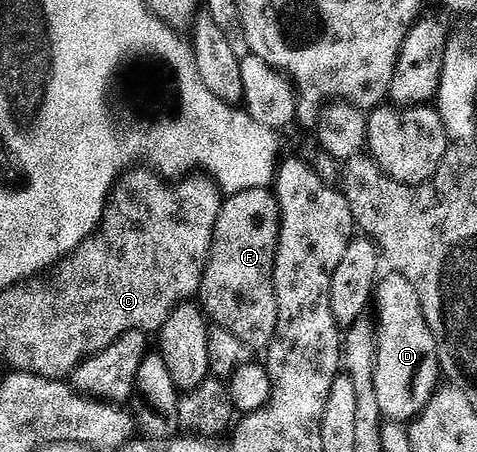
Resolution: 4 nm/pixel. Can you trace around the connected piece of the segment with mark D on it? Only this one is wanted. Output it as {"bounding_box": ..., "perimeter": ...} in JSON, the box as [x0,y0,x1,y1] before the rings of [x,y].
{"bounding_box":[374,301,442,423],"perimeter":[[[388,301],[375,318],[376,366],[374,367],[374,391],[378,395],[381,418],[392,423],[417,420],[427,409],[433,394],[438,391],[436,380],[442,374],[436,363],[432,337],[420,318],[419,308],[400,301]]]}

